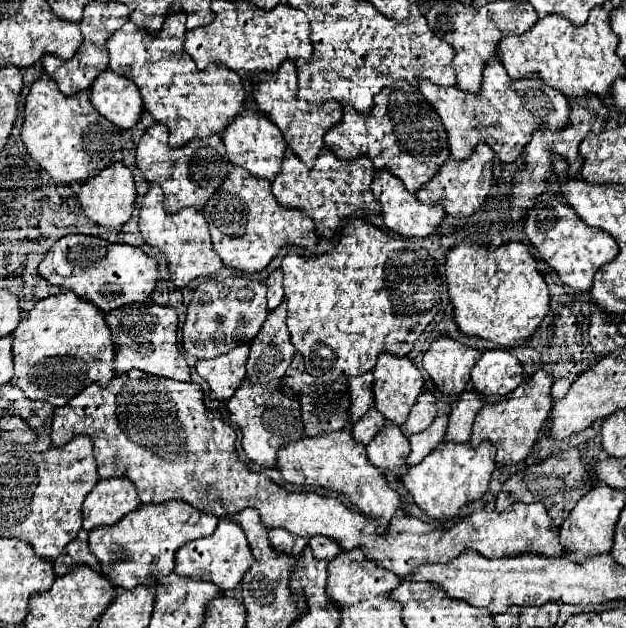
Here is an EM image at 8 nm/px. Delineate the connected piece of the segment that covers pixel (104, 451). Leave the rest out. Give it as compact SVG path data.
M129 370L125 374L113 376L109 386L105 388L91 384L81 394L73 396L65 406L55 408L53 412L51 440L55 446L65 446L77 434L91 436L99 476L129 478L137 486L141 502L161 504L169 500L183 500L199 510L205 510L205 514L213 514L219 518L233 518L237 512L245 508L255 508L259 510L263 524L269 528L285 528L297 536L329 536L337 540L343 550L359 546L369 560L399 576L411 574L419 564L425 562L447 562L449 558L455 558L455 554L461 554L467 548L477 550L485 558L513 556L519 552L539 552L545 556L567 554L559 542L559 528L553 524L551 516L547 514L547 508L541 502L517 502L503 512L497 512L493 508L477 508L469 516L453 522L451 526L435 526L415 516L397 516L393 518L385 534L377 534L373 520L367 522L367 518L343 506L337 498L323 498L317 492L287 492L285 488L265 478L263 472L251 472L245 466L245 462L241 462L237 456L235 430L229 424L225 424L215 410L209 410L205 406L203 390L195 382L185 384L157 376L153 378L141 370Z

